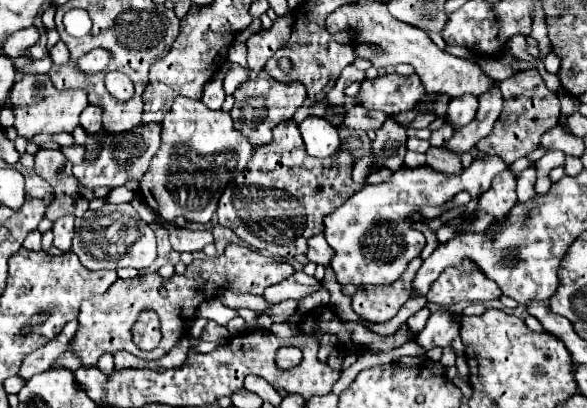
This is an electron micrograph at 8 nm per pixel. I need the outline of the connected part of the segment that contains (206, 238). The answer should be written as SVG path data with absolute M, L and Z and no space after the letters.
M172 227L170 242L172 248L180 253L201 251L207 243L213 241L209 231L191 231L189 228Z

